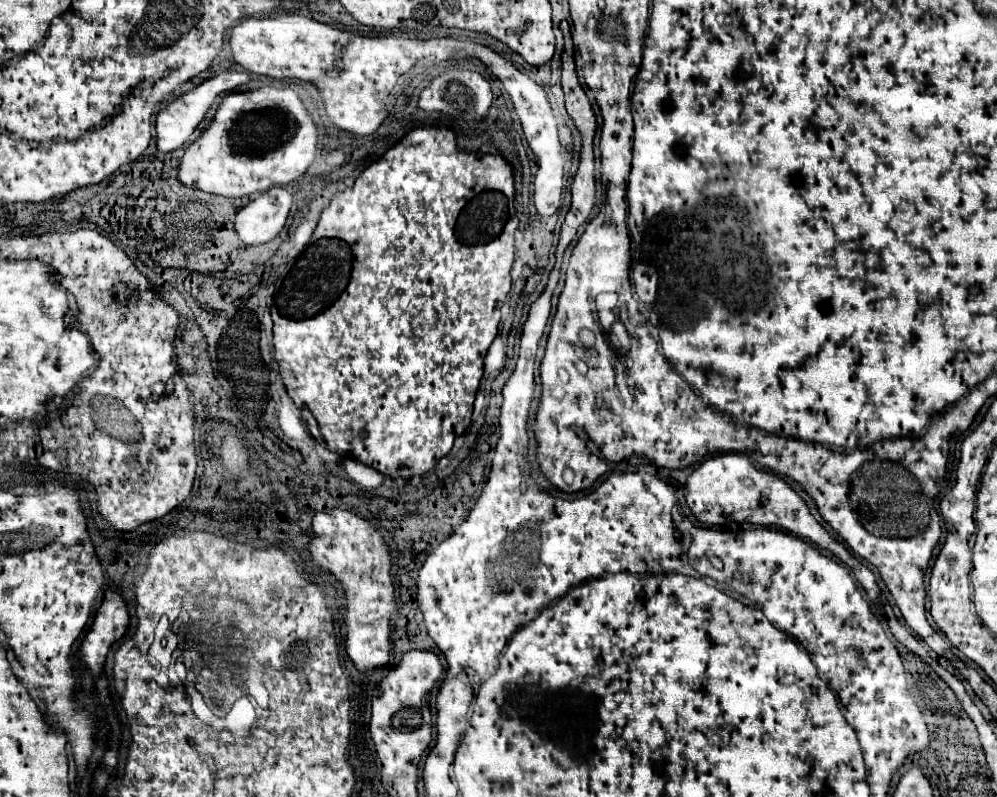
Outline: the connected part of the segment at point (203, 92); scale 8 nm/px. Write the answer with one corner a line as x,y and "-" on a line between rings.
222,72
218,76
212,76
208,80
204,80
200,86
196,86
194,90
178,96
176,100
172,100
168,106
164,106
158,114
156,114
156,146
160,152
172,152
176,148
180,148
182,144
186,144
192,136
192,132
198,128
198,124
204,120
206,112
210,110
212,102
218,96
224,96
228,92
232,92
236,86
250,82
250,74
246,72

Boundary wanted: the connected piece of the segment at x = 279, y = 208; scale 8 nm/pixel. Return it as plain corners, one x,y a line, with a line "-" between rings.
270,188
248,202
234,220
238,238
248,244
266,244
278,236
290,214
292,194
286,188

